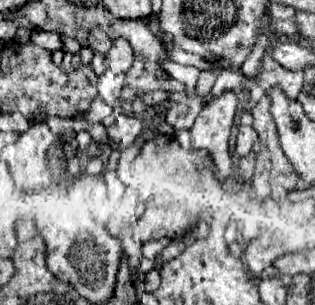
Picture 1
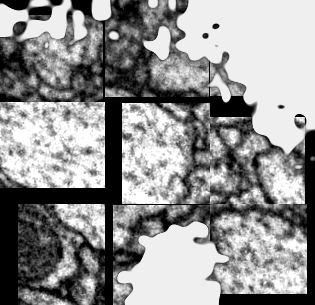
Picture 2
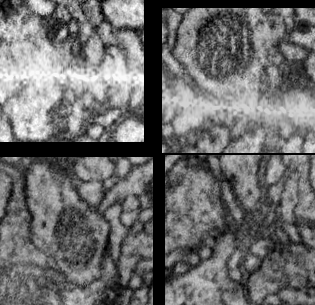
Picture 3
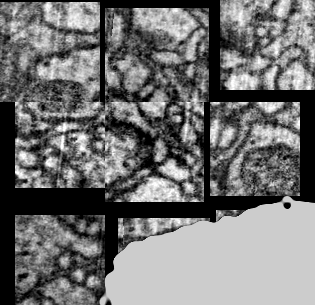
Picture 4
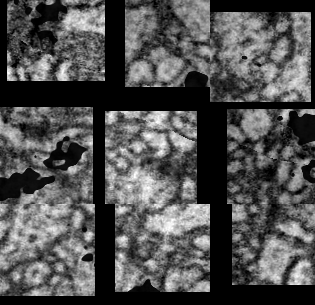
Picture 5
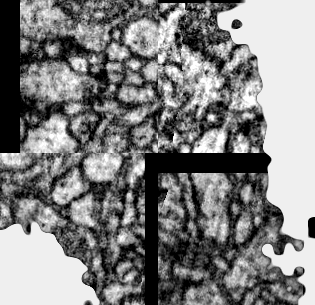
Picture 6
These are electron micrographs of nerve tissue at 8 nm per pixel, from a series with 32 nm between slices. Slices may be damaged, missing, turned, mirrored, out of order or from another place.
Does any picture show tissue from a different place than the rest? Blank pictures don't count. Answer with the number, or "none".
2

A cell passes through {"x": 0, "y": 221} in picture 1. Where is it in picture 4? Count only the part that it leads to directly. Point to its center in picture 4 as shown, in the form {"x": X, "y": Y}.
{"x": 68, "y": 7}

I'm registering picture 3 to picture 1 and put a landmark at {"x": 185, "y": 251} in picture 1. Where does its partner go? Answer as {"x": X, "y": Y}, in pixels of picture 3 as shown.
{"x": 189, "y": 272}

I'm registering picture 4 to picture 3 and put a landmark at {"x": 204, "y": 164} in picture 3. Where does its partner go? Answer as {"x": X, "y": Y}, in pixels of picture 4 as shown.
{"x": 148, "y": 160}

